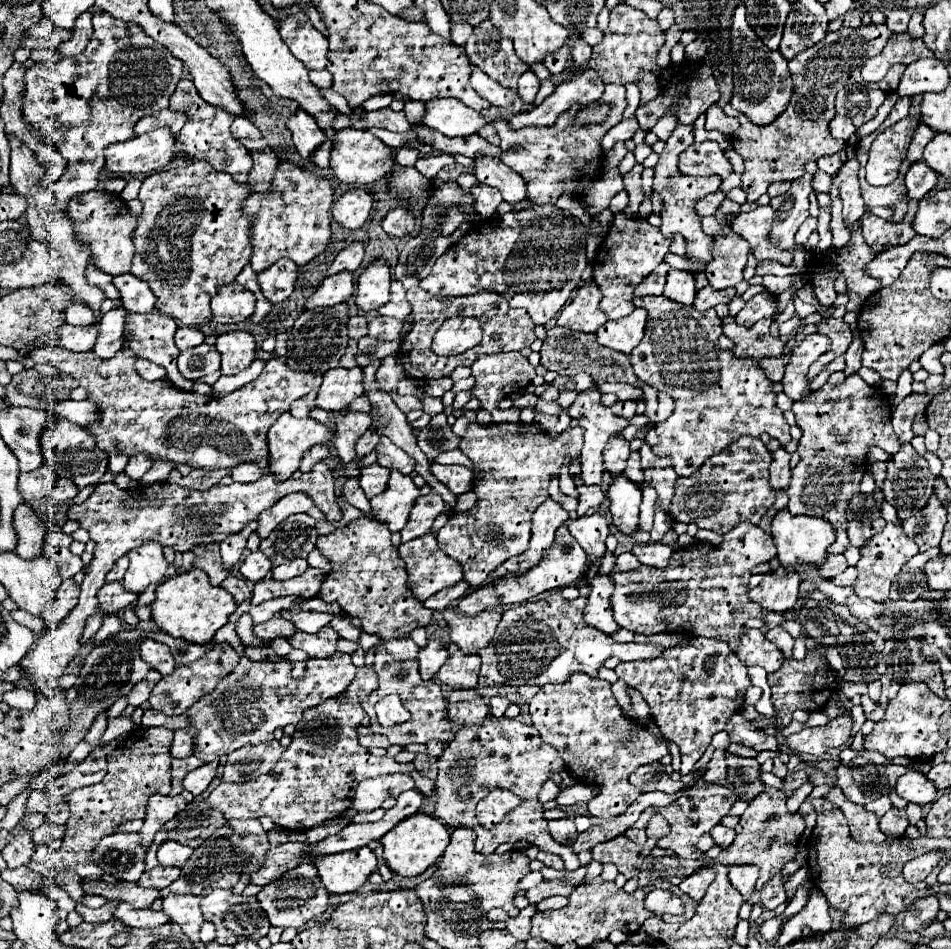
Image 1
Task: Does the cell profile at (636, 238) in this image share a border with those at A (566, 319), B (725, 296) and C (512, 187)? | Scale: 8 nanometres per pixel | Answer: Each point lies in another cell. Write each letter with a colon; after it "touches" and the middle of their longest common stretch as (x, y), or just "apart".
A: touches (600, 299)
B: apart
C: apart

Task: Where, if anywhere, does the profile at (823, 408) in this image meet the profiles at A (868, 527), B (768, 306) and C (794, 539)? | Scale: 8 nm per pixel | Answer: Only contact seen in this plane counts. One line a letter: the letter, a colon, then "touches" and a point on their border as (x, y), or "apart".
A: touches (846, 519)
B: apart
C: touches (817, 516)

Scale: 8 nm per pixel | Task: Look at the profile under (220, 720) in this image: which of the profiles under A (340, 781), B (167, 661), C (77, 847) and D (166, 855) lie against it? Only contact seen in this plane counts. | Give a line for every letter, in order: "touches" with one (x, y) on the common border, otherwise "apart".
A: touches (327, 698)
B: apart
C: touches (159, 726)
D: apart

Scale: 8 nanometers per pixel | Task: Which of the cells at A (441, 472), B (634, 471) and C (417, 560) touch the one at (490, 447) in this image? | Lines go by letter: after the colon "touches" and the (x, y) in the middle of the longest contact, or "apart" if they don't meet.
A: touches (473, 479)
B: apart
C: touches (449, 556)

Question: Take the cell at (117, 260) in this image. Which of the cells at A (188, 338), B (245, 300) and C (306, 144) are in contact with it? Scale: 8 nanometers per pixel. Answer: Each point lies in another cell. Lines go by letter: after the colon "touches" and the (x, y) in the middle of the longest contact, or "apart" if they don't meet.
A: apart
B: apart
C: apart

